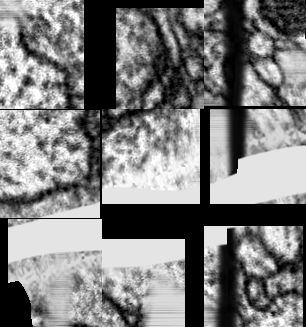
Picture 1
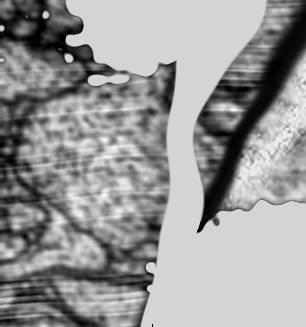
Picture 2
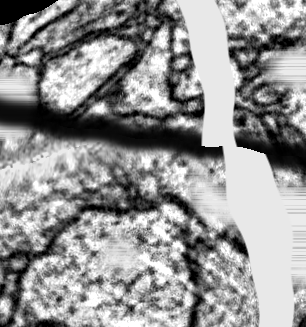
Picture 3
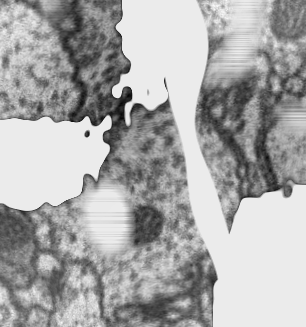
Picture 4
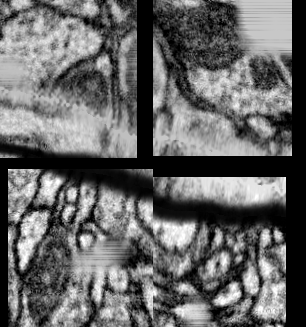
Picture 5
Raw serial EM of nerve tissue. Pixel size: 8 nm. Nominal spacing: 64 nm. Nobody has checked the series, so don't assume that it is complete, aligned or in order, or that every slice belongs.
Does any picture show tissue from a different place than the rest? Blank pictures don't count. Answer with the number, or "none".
5

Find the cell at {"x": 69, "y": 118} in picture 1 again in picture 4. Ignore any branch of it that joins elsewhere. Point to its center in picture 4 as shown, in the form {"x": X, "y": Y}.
{"x": 9, "y": 96}

